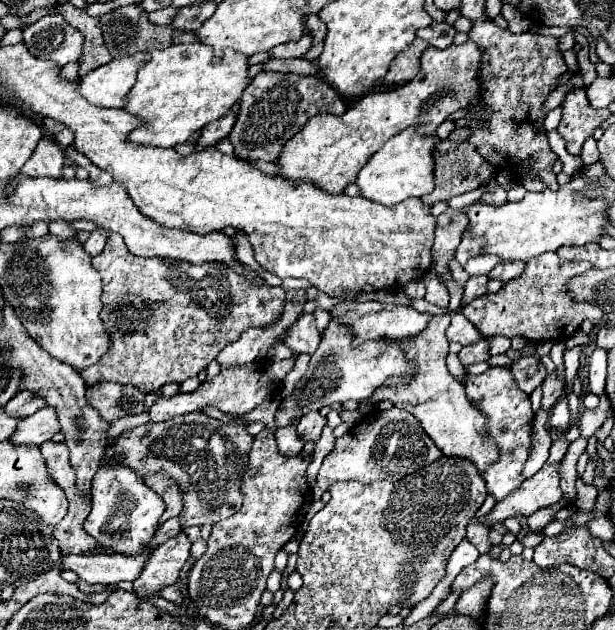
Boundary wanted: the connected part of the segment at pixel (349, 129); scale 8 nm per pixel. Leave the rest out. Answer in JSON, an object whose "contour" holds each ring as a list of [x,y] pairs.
{"contour":[[[466,41],[462,45],[450,45],[448,49],[428,47],[422,53],[418,75],[412,81],[408,81],[404,87],[396,87],[382,93],[370,93],[362,97],[360,103],[356,103],[352,109],[348,109],[340,117],[334,117],[334,115],[312,117],[302,127],[302,133],[298,133],[296,137],[292,137],[292,141],[286,143],[278,159],[280,175],[292,181],[310,181],[328,193],[342,193],[344,187],[356,179],[358,169],[396,133],[414,125],[418,127],[418,133],[422,135],[436,135],[438,125],[446,121],[452,113],[474,105],[474,101],[478,101],[478,85],[482,85],[482,81],[478,81],[480,69],[482,69],[482,51],[478,49],[478,45],[474,45],[474,41]]]}

